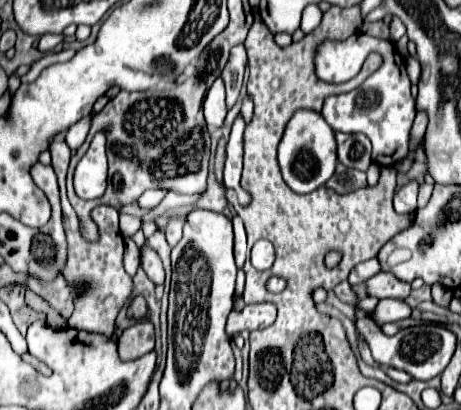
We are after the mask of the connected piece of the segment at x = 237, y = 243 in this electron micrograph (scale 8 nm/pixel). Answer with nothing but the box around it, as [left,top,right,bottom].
[232,214,248,270]

